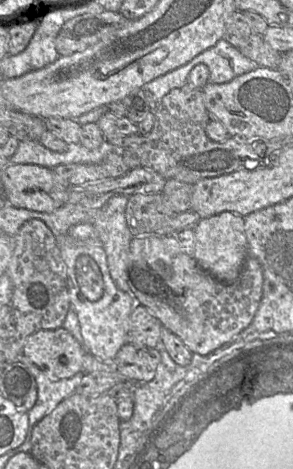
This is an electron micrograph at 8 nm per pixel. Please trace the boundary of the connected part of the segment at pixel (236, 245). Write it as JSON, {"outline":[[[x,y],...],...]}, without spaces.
{"outline":[[[222,212],[200,219],[193,230],[195,234],[193,257],[200,267],[221,282],[235,282],[248,256],[244,217],[231,212]]]}

